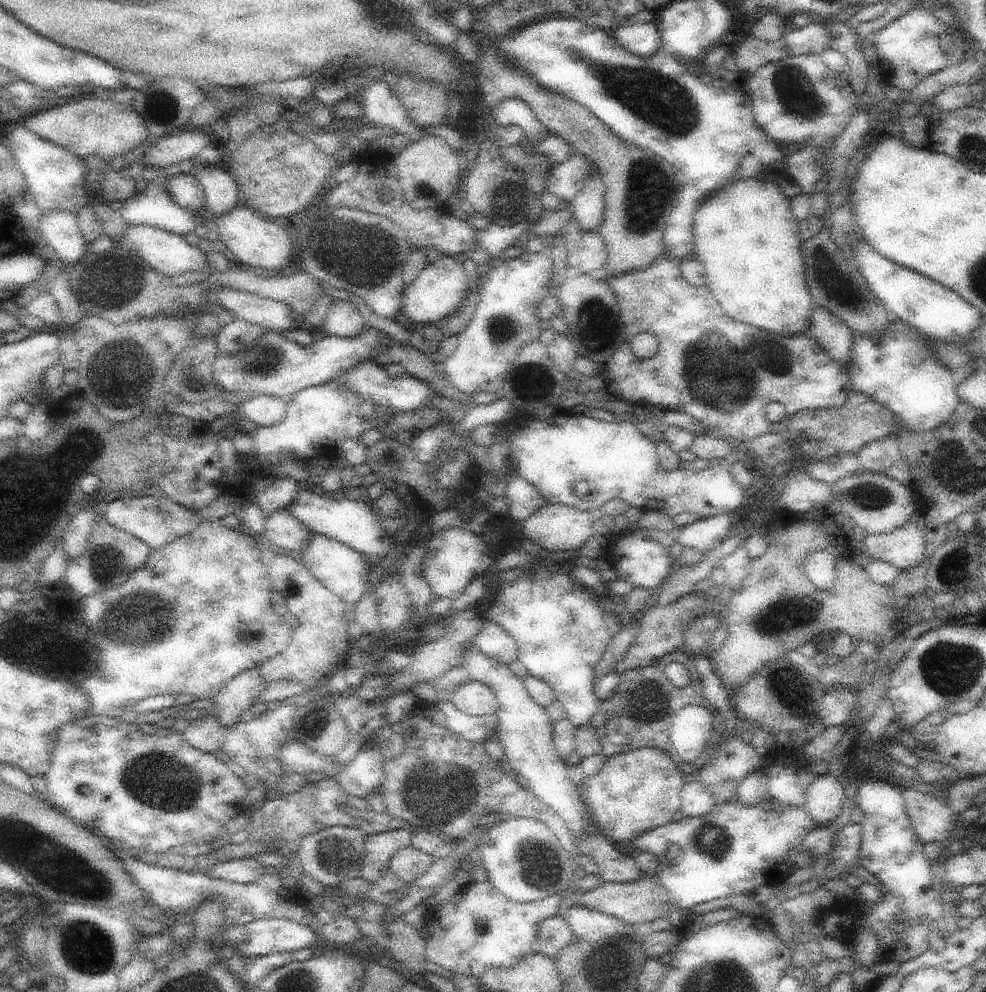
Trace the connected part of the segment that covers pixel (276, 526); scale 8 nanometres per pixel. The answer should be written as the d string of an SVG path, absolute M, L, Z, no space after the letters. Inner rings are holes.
M288 509L265 518L264 538L276 547L302 552L312 534Z

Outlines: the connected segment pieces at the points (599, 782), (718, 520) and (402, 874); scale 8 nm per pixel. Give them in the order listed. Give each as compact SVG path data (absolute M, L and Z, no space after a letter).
M642 747L607 758L600 771L588 777L582 791L598 829L612 842L626 842L674 820L680 813L681 792L687 782L671 753Z
M722 513L713 517L698 518L684 526L678 536L682 546L698 549L706 554L716 548L731 532L732 516Z
M410 844L399 850L390 859L390 875L410 884L424 876L430 870L433 862L433 855L418 850Z

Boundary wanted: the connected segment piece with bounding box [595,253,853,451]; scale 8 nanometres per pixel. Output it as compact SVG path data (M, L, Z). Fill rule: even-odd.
M665 253L662 256L659 256L645 269L625 272L621 275L611 277L606 277L605 272L598 272L595 274L614 291L621 310L621 319L625 324L626 329L623 345L621 348L618 348L615 354L610 357L610 360L608 360L606 365L602 367L601 377L605 382L604 391L611 397L611 399L618 398L629 401L629 403L635 405L638 410L642 407L648 408L650 405L658 405L665 408L666 411L682 411L691 414L694 418L697 418L700 422L705 424L706 433L722 436L724 439L736 444L736 446L744 451L755 438L758 438L763 434L786 432L790 419L796 414L796 412L801 411L802 409L838 408L845 404L845 400L850 396L850 393L852 393L853 390L852 381L847 373L847 368L837 360L834 360L828 352L816 342L814 337L808 333L780 336L775 332L734 320L724 312L724 309L720 306L720 303L716 300L716 297L710 292L710 289L706 285L697 287L690 284L684 278L684 275L681 273L681 261L682 260L679 258L676 258L669 253ZM646 331L653 332L659 340L658 352L648 360L636 358L630 348L630 343L633 337L638 333ZM772 401L781 402L785 406L785 417L779 423L772 423L766 418L766 406Z

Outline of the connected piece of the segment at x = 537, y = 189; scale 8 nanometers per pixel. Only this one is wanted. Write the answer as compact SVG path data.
M511 143L507 148L502 148L502 156L515 166L524 171L524 176L534 190L534 194L540 194L546 188L547 178L554 164L542 153L536 153L533 149L525 149L521 144Z

